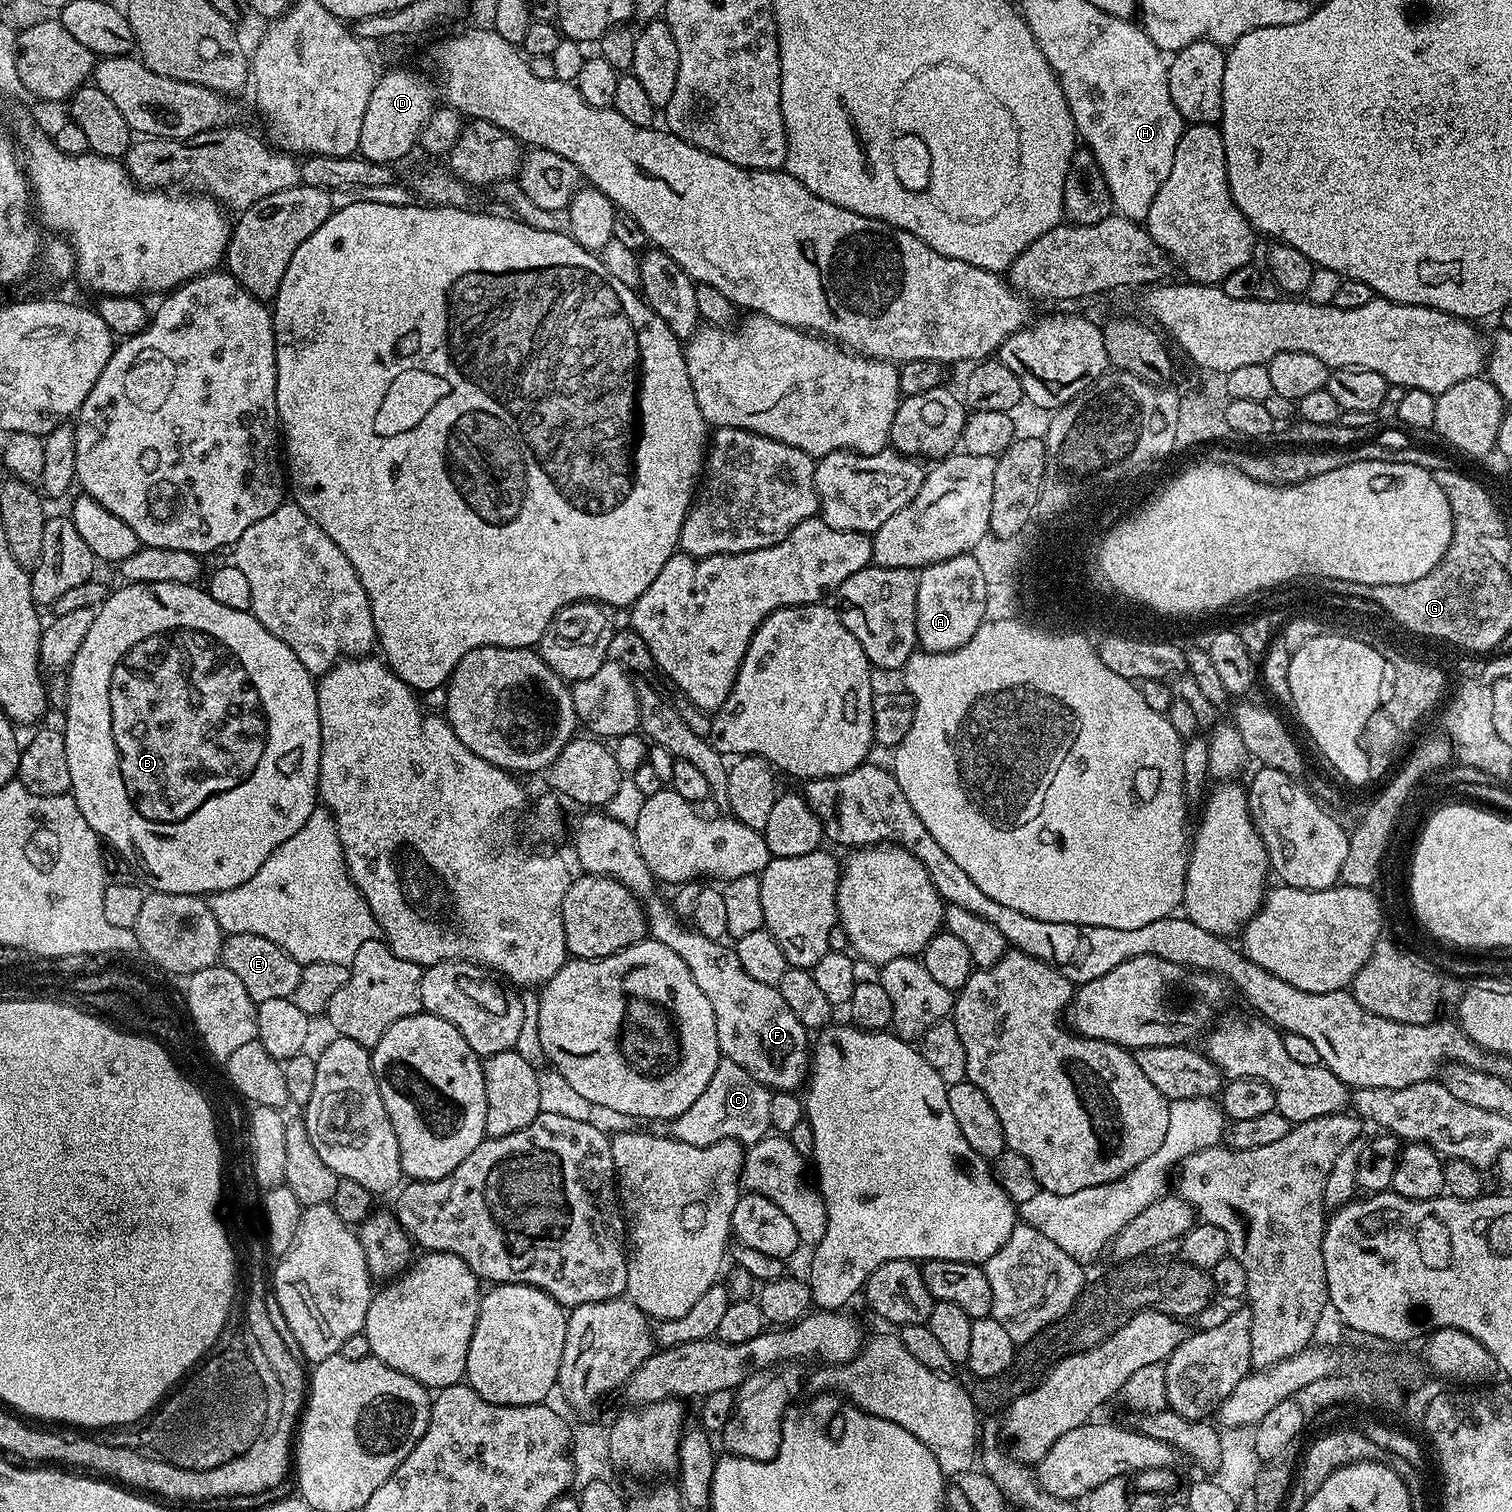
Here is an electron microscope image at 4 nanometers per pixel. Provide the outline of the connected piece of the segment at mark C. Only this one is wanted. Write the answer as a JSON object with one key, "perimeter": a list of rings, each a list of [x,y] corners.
{"perimeter":[[[721,1057],[710,1083],[682,1115],[667,1123],[667,1133],[675,1140],[696,1147],[706,1147],[725,1139],[734,1139],[744,1146],[756,1144],[771,1129],[771,1089],[753,1078],[732,1059]]]}

